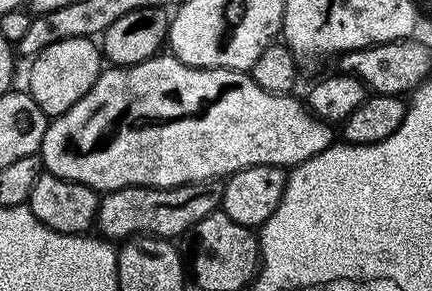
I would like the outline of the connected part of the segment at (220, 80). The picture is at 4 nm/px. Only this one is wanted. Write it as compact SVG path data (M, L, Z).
M159 53L153 59L137 63L131 67L111 66L109 69L103 70L95 84L70 109L58 118L49 120L44 133L40 158L43 168L49 174L68 181L83 183L99 193L115 191L121 187L179 187L185 183L218 181L249 167L293 169L299 163L308 161L313 155L323 151L324 148L334 146L336 142L335 128L326 120L317 119L301 98L293 99L294 97L290 93L277 95L260 89L260 85L256 85L254 78L244 71L216 69L215 67L193 67L192 65L184 65L169 53Z

